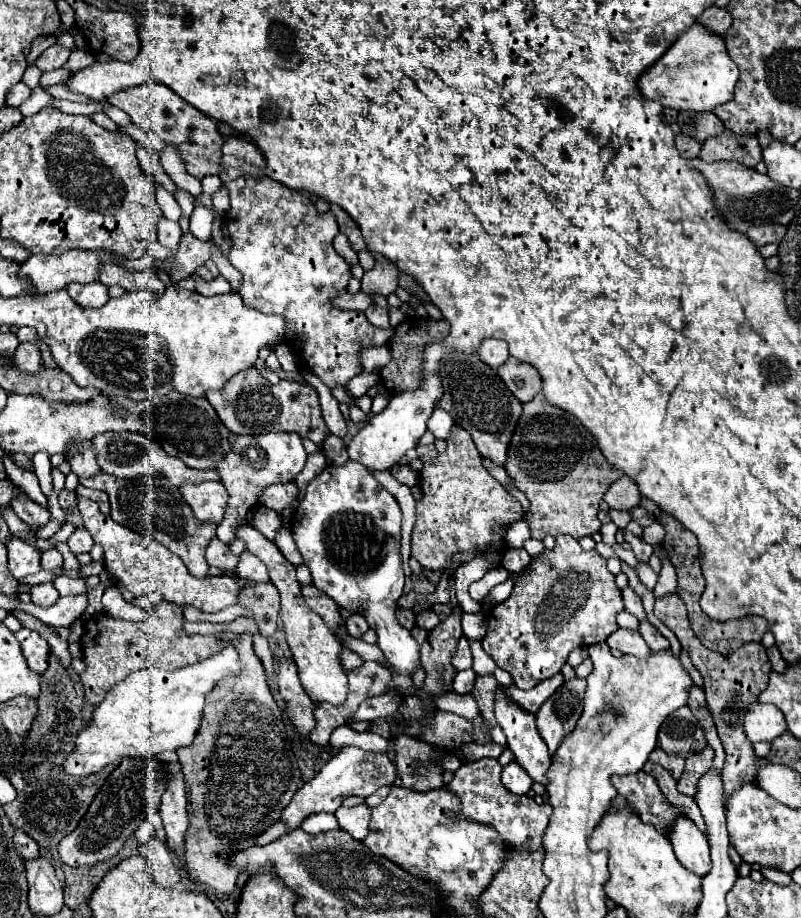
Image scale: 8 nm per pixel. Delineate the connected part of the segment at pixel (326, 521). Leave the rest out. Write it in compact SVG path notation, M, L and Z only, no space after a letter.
M347 461L341 467L327 465L307 485L305 497L293 513L291 533L311 571L313 585L341 609L361 613L377 633L377 645L389 663L397 671L413 675L421 659L419 645L395 619L405 581L399 555L401 521L397 499L361 463Z

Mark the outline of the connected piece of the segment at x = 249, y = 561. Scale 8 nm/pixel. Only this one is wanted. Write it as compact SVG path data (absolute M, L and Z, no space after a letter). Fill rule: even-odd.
M249 551L241 553L239 563L233 569L233 575L239 579L253 581L253 583L269 583L267 567L263 567L263 563L259 563L259 559L255 559L255 555L251 555Z

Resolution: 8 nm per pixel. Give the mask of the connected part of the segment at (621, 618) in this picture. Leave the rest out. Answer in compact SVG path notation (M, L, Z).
M621 611L619 615L617 615L617 623L619 623L619 627L625 627L625 629L639 629L639 619L635 619L631 613L627 613L627 611Z

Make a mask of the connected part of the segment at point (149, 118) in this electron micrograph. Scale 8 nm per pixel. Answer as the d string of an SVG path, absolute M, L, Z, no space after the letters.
M143 83L139 87L129 87L123 91L117 91L115 95L107 97L107 101L121 111L125 111L137 127L141 127L147 133L153 133L161 137L167 145L173 145L179 149L179 157L183 159L187 173L195 179L203 179L207 175L219 175L221 171L221 147L223 137L217 131L217 125L213 119L203 115L199 109L187 105L175 91L161 83Z

